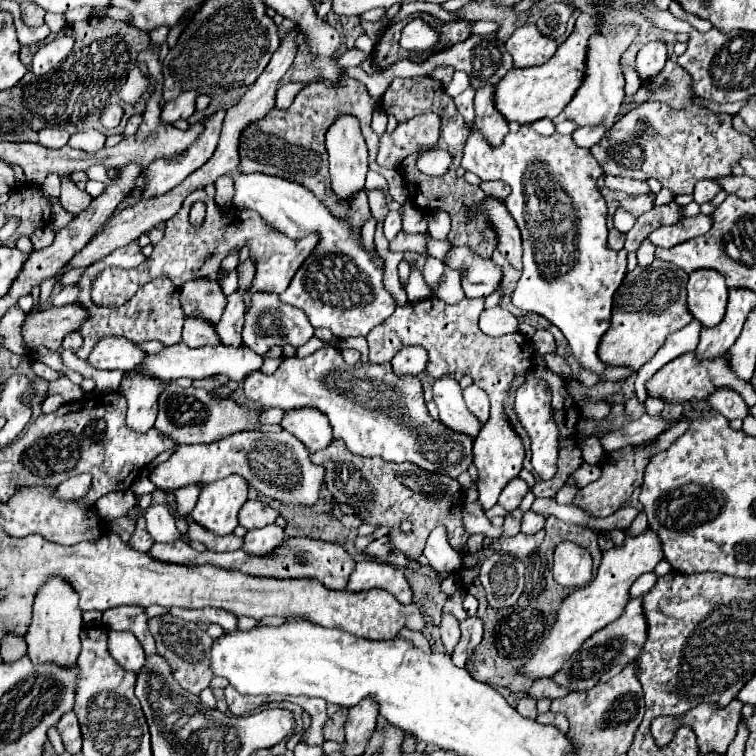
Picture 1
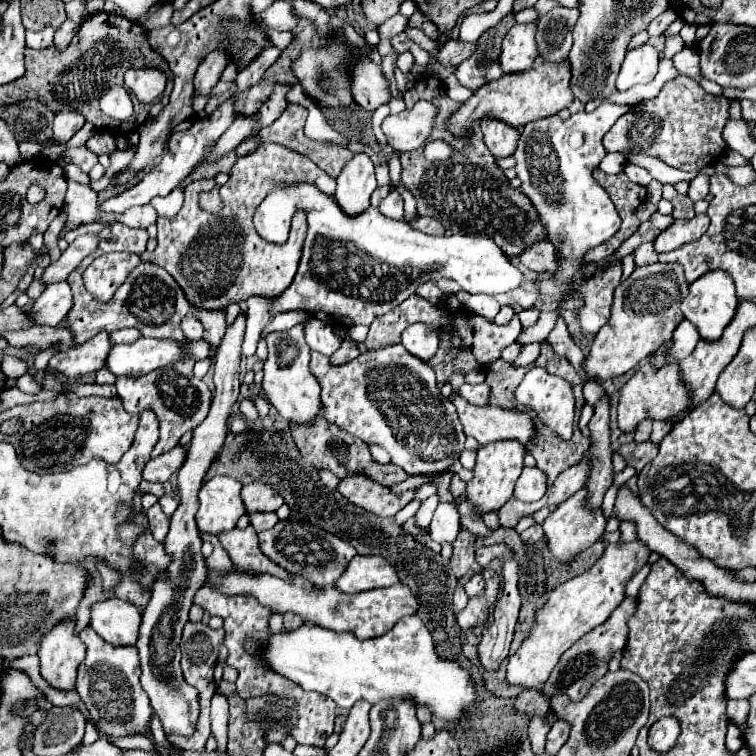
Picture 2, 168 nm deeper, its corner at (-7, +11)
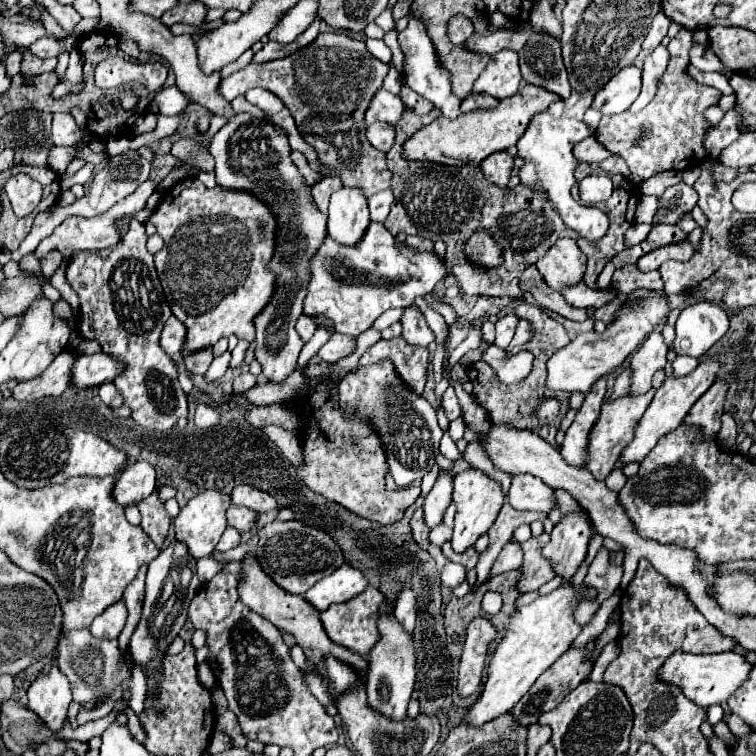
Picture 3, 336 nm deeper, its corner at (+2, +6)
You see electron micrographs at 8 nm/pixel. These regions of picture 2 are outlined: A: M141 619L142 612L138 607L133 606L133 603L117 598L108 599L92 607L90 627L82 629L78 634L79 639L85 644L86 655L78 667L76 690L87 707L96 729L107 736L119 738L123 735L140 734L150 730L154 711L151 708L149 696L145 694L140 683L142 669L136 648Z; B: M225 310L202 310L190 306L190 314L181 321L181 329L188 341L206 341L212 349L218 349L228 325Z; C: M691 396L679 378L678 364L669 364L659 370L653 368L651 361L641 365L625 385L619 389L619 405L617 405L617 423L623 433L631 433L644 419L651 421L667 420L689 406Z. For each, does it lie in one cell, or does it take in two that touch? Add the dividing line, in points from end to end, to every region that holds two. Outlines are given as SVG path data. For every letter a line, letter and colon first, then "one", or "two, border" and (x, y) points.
A: two, border (90, 625), (111, 644), (135, 646)
B: two, border (190, 314), (202, 324), (202, 339)
C: one

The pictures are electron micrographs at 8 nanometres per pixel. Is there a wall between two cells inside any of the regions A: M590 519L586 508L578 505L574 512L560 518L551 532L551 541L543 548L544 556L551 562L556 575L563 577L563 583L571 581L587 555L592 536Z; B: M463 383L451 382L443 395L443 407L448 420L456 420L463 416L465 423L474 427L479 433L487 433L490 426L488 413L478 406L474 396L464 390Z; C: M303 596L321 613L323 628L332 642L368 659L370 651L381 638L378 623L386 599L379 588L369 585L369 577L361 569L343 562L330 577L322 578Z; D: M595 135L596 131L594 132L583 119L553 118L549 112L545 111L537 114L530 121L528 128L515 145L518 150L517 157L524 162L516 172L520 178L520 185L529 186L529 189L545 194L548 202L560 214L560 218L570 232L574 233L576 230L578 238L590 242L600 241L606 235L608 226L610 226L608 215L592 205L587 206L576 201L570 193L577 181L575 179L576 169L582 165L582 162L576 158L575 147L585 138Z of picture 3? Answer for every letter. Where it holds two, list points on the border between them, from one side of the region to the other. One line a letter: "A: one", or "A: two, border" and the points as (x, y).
A: one
B: two, border (451, 385), (462, 406), (463, 415)
C: two, border (369, 585), (358, 595), (346, 601), (332, 603), (320, 612)
D: one

